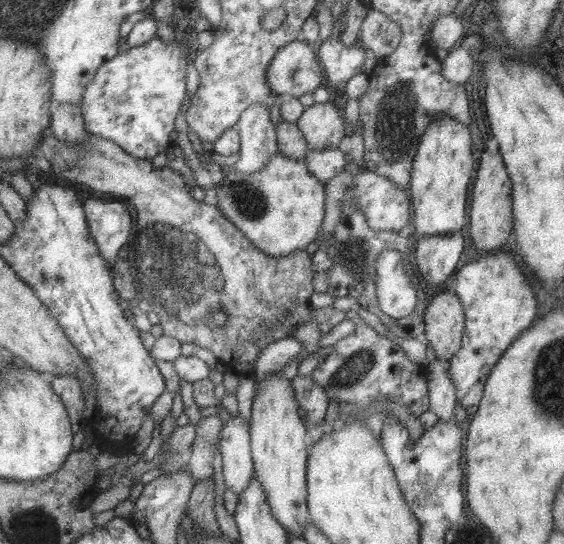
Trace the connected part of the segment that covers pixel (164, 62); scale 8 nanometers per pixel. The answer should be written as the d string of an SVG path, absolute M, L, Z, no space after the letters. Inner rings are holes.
M153 36L141 45L128 47L124 52L115 54L109 61L97 67L92 80L85 85L80 101L84 128L91 134L115 142L127 155L139 159L149 159L158 153L170 150L173 143L169 133L173 131L173 119L180 111L179 106L185 97L185 69L187 57L195 50L194 44L190 47L184 42L168 42L159 36Z

